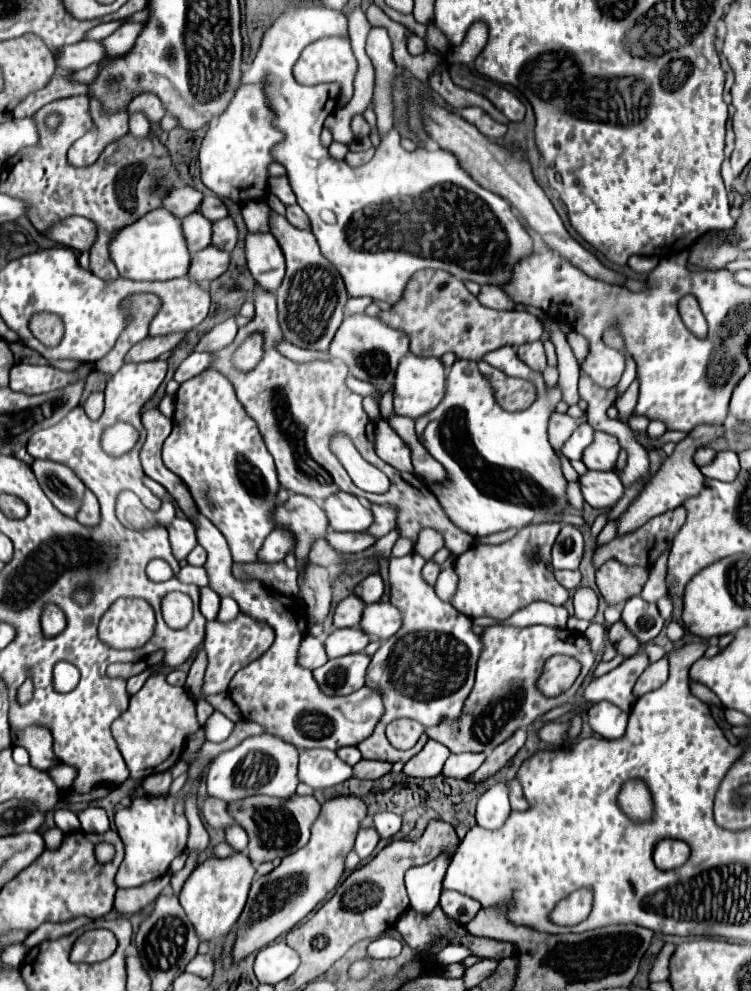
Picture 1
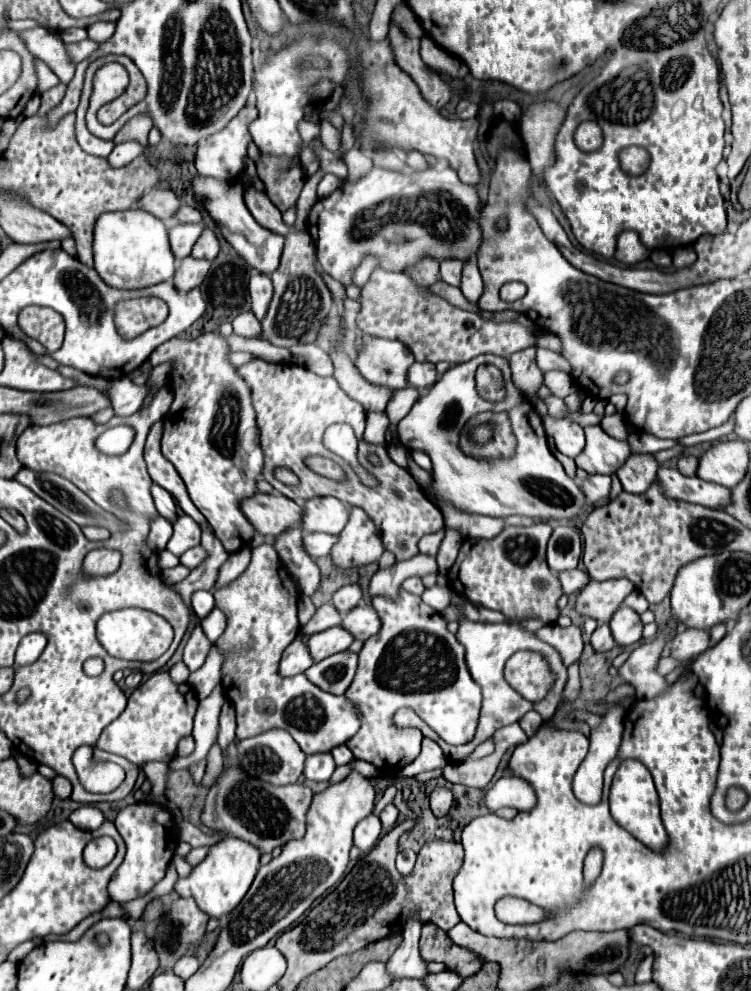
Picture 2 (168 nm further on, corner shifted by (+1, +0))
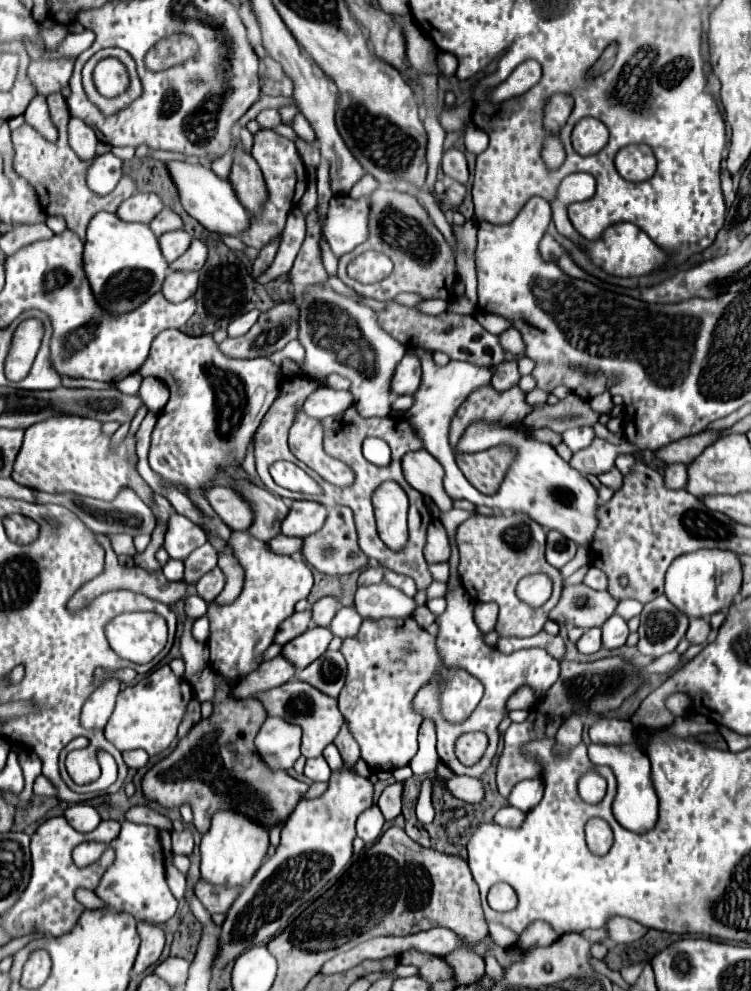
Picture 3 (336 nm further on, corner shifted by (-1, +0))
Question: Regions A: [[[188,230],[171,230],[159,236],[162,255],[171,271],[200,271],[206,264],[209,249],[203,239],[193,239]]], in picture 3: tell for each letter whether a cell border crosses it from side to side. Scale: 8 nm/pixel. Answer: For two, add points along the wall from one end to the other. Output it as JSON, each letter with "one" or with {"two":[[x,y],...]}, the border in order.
{"A":{"two":[[193,239],[187,248],[169,263]]}}

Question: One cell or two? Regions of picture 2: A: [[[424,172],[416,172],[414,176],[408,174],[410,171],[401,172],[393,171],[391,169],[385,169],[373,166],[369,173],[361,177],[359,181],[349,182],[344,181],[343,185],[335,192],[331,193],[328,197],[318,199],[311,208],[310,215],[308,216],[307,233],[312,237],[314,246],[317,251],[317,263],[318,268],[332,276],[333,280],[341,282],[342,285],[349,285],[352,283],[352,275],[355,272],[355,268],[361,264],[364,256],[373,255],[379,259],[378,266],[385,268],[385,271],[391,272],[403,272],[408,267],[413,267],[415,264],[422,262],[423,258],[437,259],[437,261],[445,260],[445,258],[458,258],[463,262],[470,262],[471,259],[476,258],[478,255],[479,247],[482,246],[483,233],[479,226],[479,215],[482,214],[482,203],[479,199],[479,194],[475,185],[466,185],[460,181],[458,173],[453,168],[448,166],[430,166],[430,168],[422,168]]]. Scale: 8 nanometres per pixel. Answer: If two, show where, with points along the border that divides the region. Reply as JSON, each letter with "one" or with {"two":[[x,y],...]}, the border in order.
{"A":"one"}

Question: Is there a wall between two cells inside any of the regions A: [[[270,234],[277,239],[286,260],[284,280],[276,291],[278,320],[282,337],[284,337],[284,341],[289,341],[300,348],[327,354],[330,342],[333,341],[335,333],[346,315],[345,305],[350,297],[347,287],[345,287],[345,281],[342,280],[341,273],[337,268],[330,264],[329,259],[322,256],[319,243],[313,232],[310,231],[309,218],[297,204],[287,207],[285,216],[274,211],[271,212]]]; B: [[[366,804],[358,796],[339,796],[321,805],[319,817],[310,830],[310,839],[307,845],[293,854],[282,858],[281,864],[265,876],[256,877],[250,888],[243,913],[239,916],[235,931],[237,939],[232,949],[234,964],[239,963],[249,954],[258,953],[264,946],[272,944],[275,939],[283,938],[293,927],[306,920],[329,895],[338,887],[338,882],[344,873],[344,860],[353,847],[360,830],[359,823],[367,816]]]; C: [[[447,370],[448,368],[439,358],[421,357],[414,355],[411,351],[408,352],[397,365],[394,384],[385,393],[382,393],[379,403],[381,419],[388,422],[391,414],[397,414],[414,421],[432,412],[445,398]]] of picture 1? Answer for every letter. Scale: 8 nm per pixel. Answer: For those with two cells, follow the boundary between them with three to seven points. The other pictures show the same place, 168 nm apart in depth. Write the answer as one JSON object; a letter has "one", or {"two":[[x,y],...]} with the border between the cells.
{"A":{"two":[[284,217],[296,227],[309,230]]},"B":"one","C":{"two":[[392,387],[392,409],[396,413]]}}

